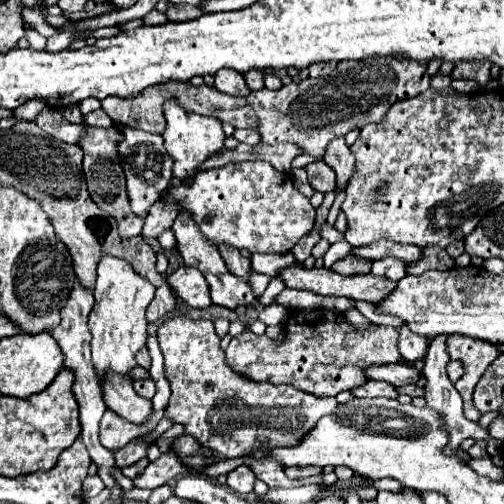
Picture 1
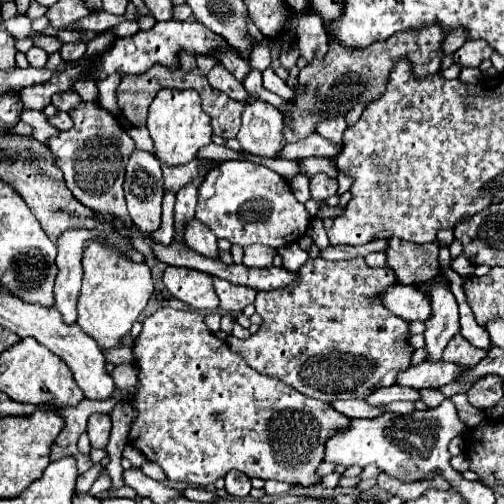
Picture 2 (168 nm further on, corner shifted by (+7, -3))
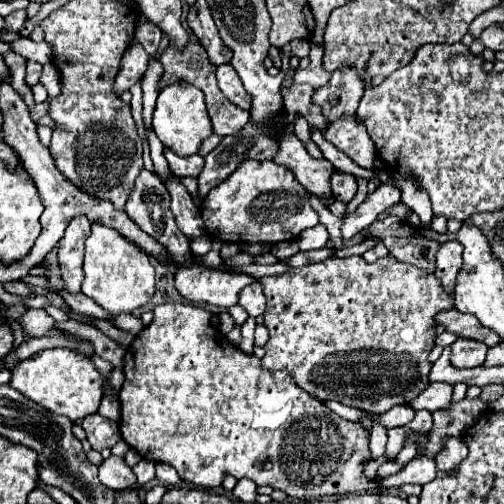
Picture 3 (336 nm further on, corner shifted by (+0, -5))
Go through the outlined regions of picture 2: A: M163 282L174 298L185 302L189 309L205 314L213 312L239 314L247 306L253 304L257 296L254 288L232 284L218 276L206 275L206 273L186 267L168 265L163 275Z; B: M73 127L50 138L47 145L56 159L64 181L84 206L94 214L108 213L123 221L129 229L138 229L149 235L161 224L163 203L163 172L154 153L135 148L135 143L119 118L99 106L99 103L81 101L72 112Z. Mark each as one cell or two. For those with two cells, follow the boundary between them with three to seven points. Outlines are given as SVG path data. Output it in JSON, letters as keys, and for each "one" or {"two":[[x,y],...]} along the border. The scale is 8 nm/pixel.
{"A":{"two":[[211,275],[213,290],[218,299],[218,311]]},"B":{"two":[[135,148],[125,164],[122,184],[126,211],[134,227]]}}

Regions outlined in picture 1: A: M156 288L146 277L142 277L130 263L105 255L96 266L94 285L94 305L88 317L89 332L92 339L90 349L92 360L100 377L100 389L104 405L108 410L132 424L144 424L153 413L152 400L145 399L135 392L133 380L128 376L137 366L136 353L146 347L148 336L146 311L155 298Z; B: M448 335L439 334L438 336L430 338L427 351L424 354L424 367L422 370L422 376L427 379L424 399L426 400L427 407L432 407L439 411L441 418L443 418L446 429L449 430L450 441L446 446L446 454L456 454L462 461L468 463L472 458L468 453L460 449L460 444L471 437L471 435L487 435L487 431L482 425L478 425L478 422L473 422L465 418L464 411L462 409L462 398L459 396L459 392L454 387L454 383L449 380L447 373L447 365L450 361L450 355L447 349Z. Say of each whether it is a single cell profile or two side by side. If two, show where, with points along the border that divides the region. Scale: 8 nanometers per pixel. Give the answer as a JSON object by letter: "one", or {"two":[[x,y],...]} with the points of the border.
{"A":{"two":[[127,376],[119,372],[107,370],[100,377]]},"B":"one"}

